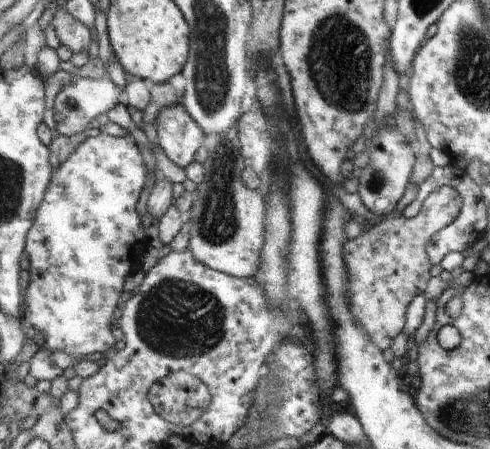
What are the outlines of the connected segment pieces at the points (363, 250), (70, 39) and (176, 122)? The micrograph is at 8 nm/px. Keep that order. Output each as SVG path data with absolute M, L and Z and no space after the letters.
M437 188L425 200L418 216L388 218L370 225L362 236L346 241L346 269L349 287L346 297L358 324L380 349L391 346L394 338L404 332L408 305L415 296L422 296L434 280L434 263L429 258L428 243L442 228L458 218L461 193L455 188Z
M64 2L58 4L58 11L52 21L57 36L74 54L88 51L92 41L96 39L96 33L88 28L78 18L66 10Z
M183 101L166 108L157 123L159 142L166 155L186 169L196 160L198 150L205 146L207 134Z

